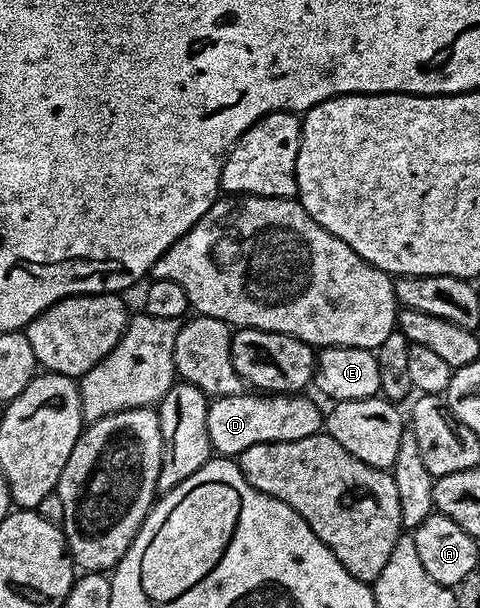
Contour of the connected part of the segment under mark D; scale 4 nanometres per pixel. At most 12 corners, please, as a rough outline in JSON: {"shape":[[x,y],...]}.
{"shape":[[304,393],[213,398],[213,452],[298,441],[322,427]]}

